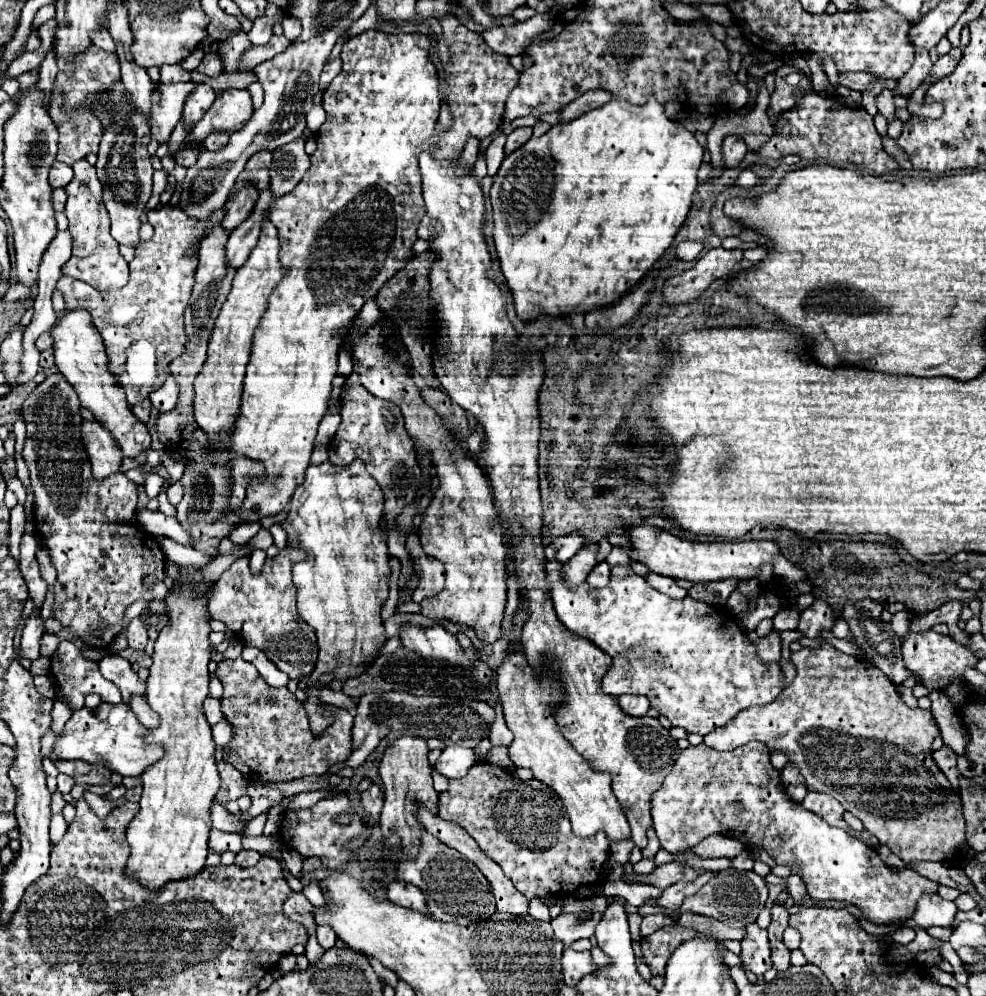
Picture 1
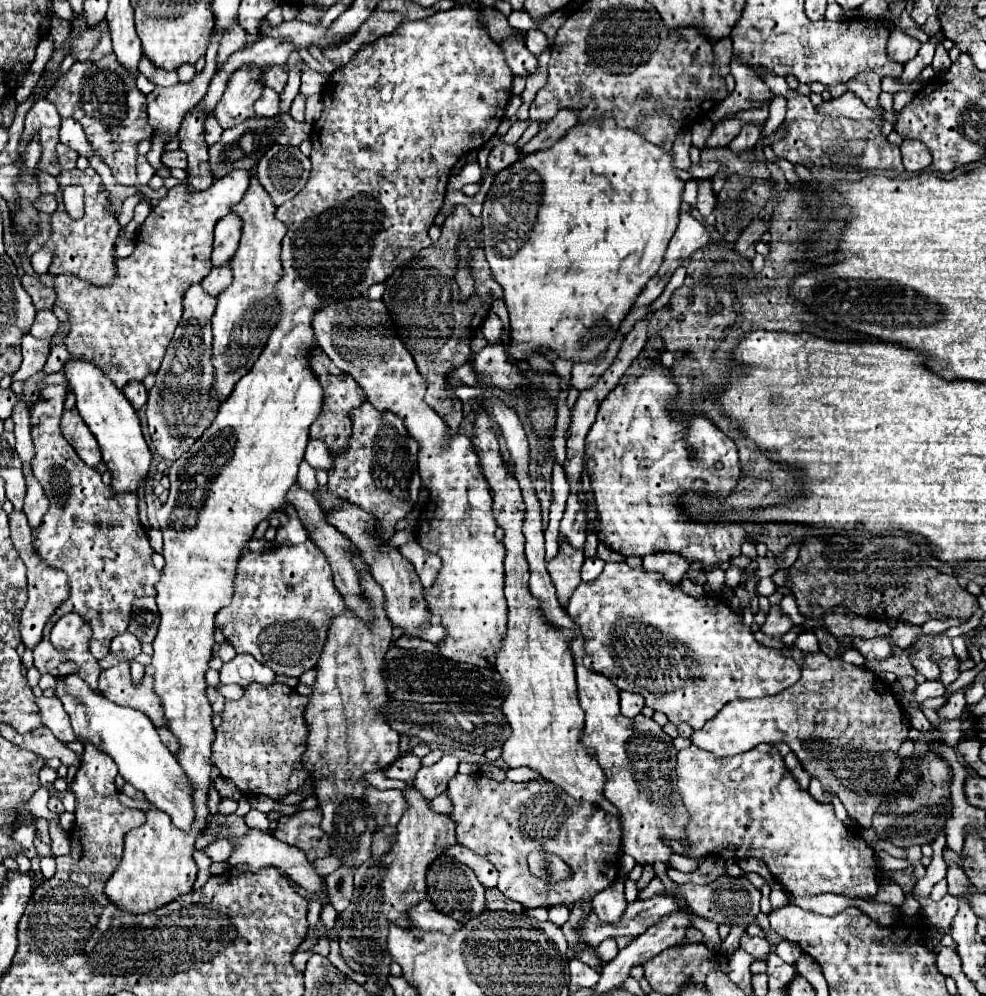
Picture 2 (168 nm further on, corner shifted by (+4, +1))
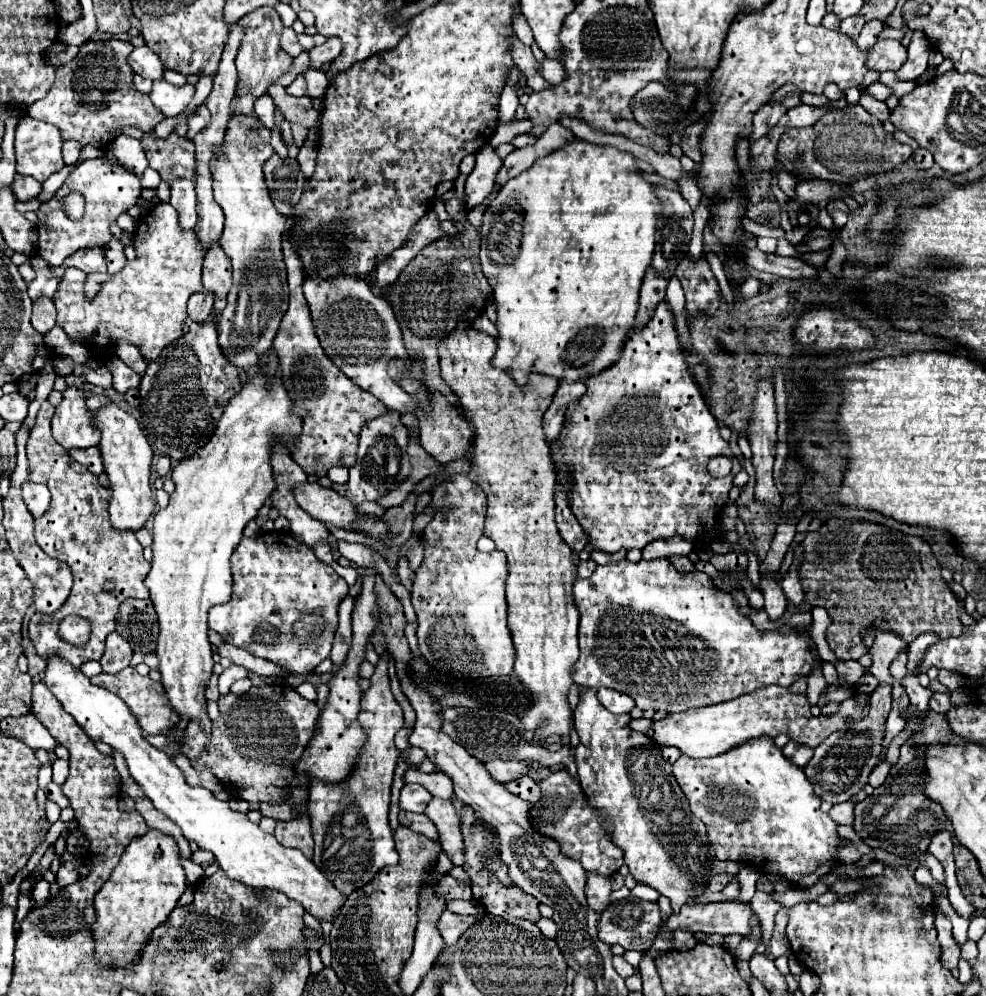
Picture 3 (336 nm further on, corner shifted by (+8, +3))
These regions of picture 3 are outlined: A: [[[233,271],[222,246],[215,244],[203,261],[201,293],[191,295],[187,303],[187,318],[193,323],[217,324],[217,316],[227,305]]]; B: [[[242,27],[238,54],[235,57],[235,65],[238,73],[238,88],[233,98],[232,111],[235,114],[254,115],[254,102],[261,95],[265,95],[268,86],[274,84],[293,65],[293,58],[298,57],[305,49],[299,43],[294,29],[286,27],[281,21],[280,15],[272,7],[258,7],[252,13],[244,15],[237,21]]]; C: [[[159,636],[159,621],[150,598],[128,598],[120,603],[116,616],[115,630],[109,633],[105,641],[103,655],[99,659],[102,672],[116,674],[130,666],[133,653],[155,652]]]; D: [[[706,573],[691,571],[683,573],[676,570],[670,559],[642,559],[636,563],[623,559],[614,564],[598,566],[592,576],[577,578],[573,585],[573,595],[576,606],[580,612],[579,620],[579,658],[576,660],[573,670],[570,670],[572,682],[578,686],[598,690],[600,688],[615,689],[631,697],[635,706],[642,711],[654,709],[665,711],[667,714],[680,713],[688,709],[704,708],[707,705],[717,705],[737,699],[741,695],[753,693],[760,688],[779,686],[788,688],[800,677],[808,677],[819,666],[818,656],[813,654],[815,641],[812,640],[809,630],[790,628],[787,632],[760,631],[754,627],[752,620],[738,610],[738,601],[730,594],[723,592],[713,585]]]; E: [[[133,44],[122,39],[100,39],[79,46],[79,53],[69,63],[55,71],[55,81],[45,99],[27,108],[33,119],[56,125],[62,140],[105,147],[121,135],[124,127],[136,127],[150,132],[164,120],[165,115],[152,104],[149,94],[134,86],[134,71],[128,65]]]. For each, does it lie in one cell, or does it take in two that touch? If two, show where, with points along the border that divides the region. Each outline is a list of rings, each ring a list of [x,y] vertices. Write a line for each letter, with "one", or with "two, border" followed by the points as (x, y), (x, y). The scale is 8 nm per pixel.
A: two, border (203, 290), (209, 292), (213, 297), (213, 304), (206, 319), (207, 321)
B: two, border (285, 28), (280, 33), (279, 42), (281, 47), (292, 58)
C: two, border (115, 629), (129, 644), (133, 652)
D: one
E: one

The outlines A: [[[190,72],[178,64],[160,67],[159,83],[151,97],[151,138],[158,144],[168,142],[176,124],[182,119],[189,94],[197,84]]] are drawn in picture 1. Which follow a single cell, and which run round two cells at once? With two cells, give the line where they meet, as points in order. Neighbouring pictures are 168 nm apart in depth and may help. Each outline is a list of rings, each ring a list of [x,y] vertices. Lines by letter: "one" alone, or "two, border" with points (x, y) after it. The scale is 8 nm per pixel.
A: two, border (191, 81), (175, 83), (159, 83)

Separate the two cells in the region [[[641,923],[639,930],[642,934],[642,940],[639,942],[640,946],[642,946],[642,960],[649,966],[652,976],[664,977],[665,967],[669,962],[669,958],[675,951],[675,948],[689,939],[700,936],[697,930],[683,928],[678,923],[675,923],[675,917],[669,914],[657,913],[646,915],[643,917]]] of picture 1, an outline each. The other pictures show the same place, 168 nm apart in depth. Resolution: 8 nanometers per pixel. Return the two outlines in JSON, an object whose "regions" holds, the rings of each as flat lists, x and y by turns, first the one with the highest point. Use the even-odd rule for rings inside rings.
{"regions":[[[664,913,651,914,644,916,641,923,639,930,641,931,641,936,645,937,663,928,663,926,671,926,671,924,674,924,675,917]],[[674,923,642,937,639,941,642,946,642,960,649,966,652,976,664,977,665,967,675,948,697,936,700,936,697,930,683,928,678,923]]]}

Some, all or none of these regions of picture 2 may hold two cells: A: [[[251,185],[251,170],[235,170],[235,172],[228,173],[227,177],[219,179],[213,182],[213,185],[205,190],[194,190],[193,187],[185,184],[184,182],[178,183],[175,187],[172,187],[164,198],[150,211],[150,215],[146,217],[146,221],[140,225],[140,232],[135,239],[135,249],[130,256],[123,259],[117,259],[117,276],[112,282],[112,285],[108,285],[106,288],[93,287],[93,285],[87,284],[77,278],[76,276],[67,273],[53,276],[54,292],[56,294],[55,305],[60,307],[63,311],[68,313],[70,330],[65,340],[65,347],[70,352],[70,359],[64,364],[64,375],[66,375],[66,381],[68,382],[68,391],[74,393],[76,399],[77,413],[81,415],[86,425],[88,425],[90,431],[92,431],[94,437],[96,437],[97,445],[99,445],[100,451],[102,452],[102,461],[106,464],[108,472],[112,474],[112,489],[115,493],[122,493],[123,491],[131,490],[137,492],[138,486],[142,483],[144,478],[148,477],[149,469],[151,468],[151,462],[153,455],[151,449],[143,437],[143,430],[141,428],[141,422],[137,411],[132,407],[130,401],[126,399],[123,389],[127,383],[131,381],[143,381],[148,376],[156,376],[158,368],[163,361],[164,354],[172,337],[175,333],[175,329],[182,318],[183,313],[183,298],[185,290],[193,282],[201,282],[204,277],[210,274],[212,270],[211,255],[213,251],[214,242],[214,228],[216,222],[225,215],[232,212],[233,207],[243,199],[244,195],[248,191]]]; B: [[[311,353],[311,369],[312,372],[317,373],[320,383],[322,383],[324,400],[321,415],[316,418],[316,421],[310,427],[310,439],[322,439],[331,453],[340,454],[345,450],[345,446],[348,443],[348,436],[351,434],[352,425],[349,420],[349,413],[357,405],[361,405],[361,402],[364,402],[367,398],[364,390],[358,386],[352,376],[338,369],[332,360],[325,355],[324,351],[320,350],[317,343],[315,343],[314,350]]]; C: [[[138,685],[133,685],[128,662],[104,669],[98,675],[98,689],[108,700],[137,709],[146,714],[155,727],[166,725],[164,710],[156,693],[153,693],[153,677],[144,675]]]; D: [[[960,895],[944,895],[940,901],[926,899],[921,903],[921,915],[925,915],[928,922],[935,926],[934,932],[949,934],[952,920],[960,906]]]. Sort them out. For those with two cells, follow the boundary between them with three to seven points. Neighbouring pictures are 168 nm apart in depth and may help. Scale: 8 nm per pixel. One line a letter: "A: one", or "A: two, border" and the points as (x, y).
A: two, border (71, 356), (91, 358), (122, 390)
B: one
C: one
D: one

